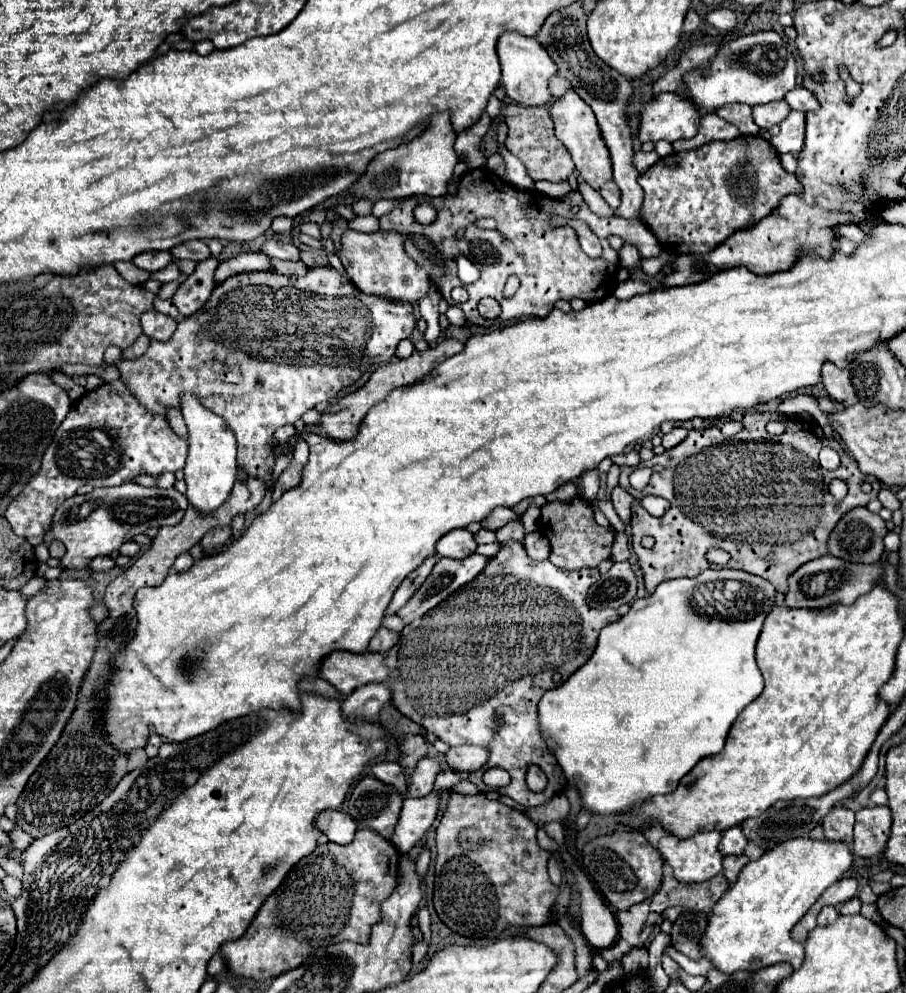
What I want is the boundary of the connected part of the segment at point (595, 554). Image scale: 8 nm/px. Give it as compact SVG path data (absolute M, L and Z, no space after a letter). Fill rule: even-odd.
M575 496L571 502L545 502L541 506L539 532L551 542L549 560L567 570L579 570L587 566L599 566L603 560L611 558L611 546L615 540L613 528L601 528L593 518L593 508L587 500Z

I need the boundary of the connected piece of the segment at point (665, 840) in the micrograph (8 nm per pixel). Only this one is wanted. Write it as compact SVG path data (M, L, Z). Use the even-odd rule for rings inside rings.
M717 830L697 832L687 840L665 834L659 840L657 850L673 868L673 876L681 884L699 884L721 872L723 856L717 852L721 832Z

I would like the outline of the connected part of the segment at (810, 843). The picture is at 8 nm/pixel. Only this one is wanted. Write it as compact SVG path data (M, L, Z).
M793 838L793 840L789 840L789 842L783 842L781 846L765 852L759 860L749 862L749 864L739 872L737 882L735 882L735 884L719 898L719 902L713 906L713 912L711 912L711 916L709 916L709 926L707 926L707 930L705 930L705 936L701 938L701 954L703 954L721 974L733 974L733 972L737 972L737 970L761 970L761 966L771 966L771 964L777 964L777 962L787 962L787 964L793 966L793 970L797 970L797 968L801 966L803 958L805 958L805 952L803 952L803 944L791 938L791 930L793 930L793 926L805 916L805 912L817 902L817 898L819 898L831 884L835 884L837 880L841 880L843 872L847 872L847 870L851 868L851 862L853 862L853 856L851 856L851 852L849 852L849 846L847 846L845 842L829 842L829 840L823 840L823 842L821 842L821 840Z

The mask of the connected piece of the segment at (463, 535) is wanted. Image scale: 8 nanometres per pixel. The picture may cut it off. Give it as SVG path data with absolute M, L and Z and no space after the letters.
M459 528L459 530L451 530L449 534L445 534L445 538L439 538L435 546L435 554L463 560L475 552L475 546L477 542L473 540L473 534L467 532L465 528Z

